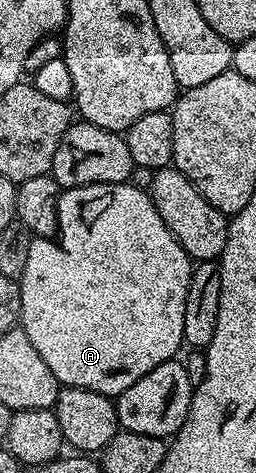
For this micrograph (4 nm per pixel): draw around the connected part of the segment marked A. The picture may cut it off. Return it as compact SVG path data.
M129 181L109 182L108 184L92 184L91 186L77 186L71 190L63 189L58 196L58 229L56 236L38 236L31 241L28 248L28 265L24 267L20 279L22 288L22 316L20 319L20 329L28 336L28 340L32 340L36 352L40 352L40 360L44 360L44 364L48 364L48 368L52 368L52 376L56 376L56 380L62 386L75 386L76 388L84 388L91 390L97 394L105 394L107 396L117 396L124 392L124 388L132 388L132 384L136 384L136 380L140 380L140 376L148 376L148 372L152 372L152 368L156 368L160 364L171 361L175 357L174 354L178 349L184 346L184 304L188 300L188 288L190 287L190 276L192 273L192 260L184 252L184 248L176 240L176 236L172 236L172 232L168 232L168 224L164 224L164 220L160 220L160 212L156 212L156 208L152 204L149 193L138 187L131 186Z

